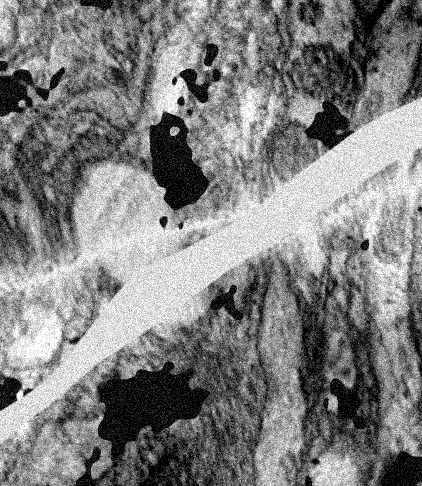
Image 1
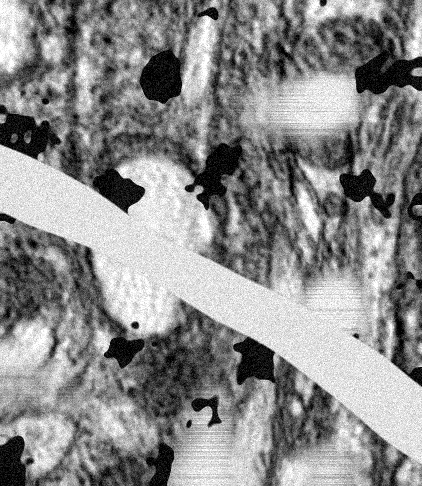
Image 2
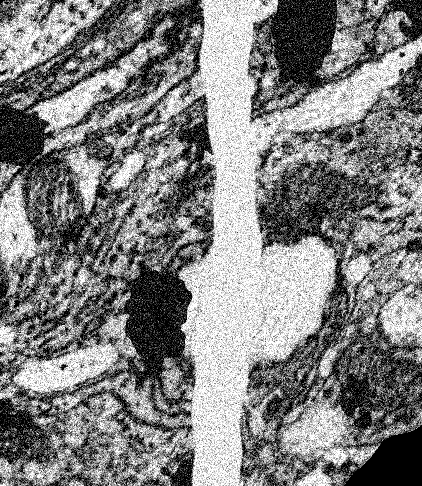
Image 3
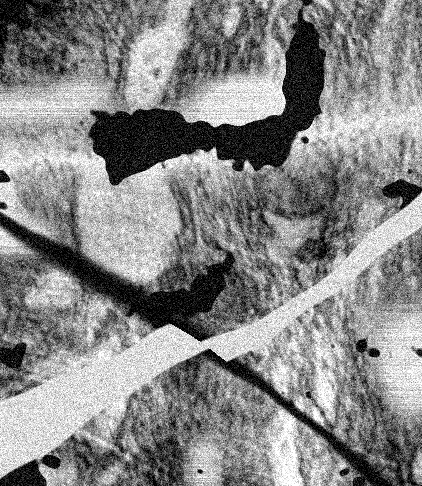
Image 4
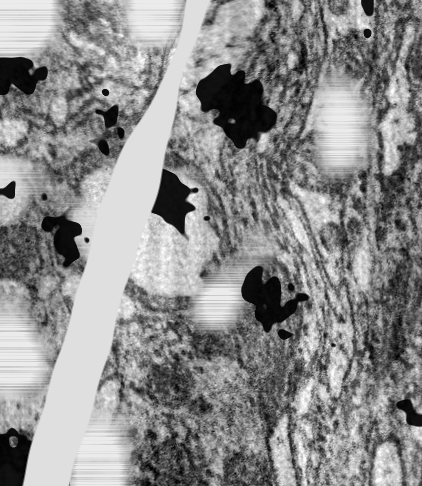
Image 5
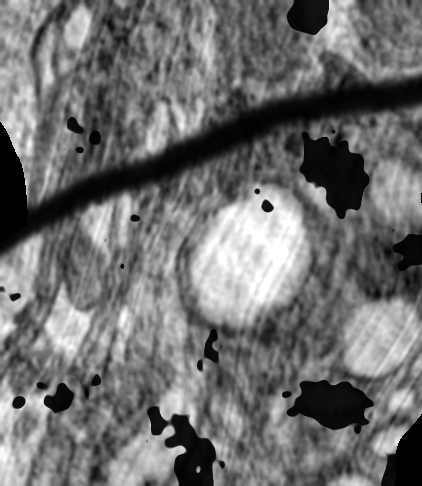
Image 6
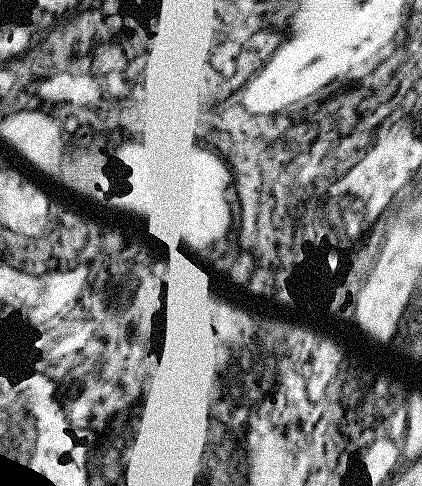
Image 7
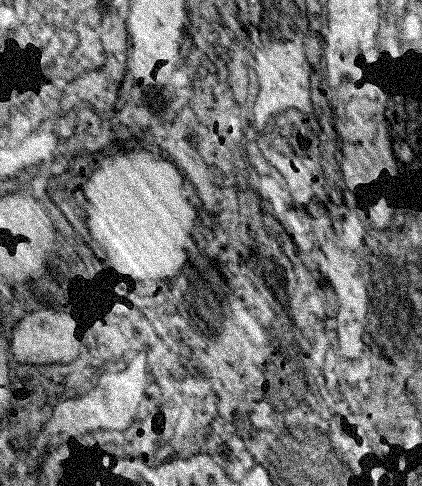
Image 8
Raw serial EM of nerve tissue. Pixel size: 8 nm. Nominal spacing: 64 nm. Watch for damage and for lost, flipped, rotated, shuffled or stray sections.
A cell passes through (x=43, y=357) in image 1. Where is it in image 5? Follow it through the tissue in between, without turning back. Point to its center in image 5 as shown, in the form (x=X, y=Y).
(x=3, y=304)

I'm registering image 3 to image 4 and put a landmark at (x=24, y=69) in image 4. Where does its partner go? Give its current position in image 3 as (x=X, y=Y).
(x=150, y=458)

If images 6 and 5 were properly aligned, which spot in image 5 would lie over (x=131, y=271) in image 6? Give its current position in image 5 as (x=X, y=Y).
(x=261, y=182)

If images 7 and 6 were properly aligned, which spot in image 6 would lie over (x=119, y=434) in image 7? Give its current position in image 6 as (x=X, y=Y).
(x=280, y=47)

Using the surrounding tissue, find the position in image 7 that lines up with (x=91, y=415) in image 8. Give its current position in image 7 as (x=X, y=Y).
(x=26, y=288)

